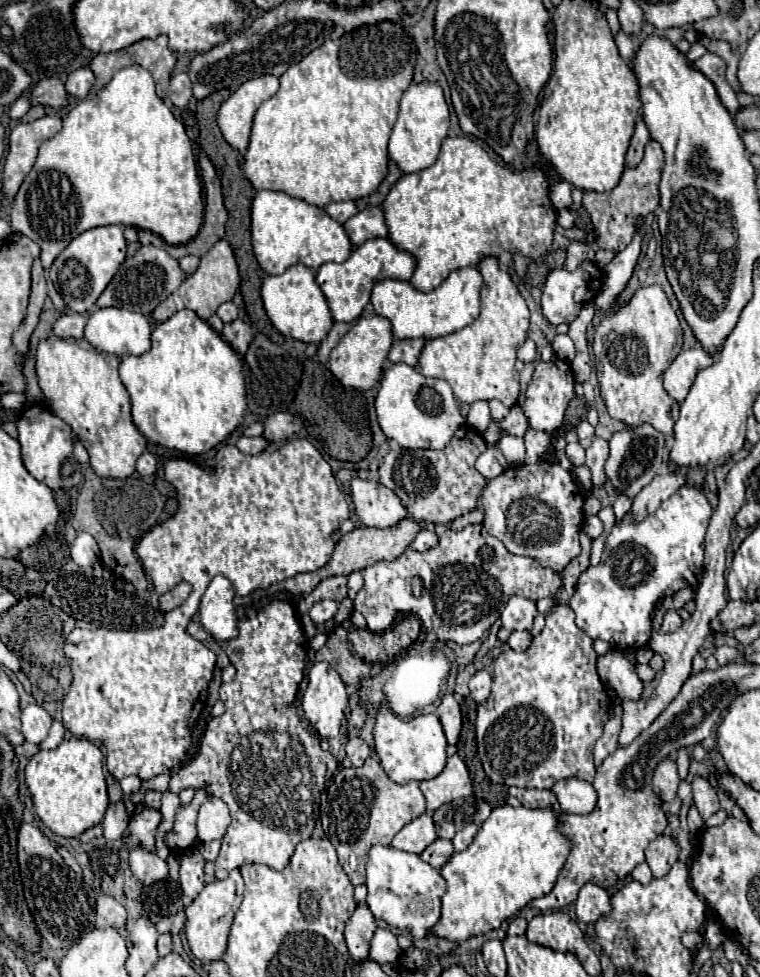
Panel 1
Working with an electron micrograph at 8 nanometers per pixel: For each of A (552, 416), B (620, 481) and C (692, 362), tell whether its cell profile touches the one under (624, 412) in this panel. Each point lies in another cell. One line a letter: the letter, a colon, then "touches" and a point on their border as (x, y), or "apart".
A: apart
B: touches (652, 426)
C: touches (662, 379)

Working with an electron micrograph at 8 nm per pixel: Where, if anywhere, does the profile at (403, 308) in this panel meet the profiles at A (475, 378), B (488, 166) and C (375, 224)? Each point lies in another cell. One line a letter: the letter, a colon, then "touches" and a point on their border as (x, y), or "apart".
A: touches (474, 319)
B: touches (441, 282)
C: apart

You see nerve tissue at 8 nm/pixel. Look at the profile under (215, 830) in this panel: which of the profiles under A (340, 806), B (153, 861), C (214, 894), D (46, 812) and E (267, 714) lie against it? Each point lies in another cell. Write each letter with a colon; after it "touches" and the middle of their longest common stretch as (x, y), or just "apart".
A: apart
B: apart
C: apart
D: apart
E: touches (228, 810)

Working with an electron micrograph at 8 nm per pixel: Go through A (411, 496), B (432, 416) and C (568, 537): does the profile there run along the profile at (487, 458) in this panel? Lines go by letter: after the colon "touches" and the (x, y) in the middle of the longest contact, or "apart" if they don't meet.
A: touches (475, 466)
B: apart
C: touches (499, 474)

